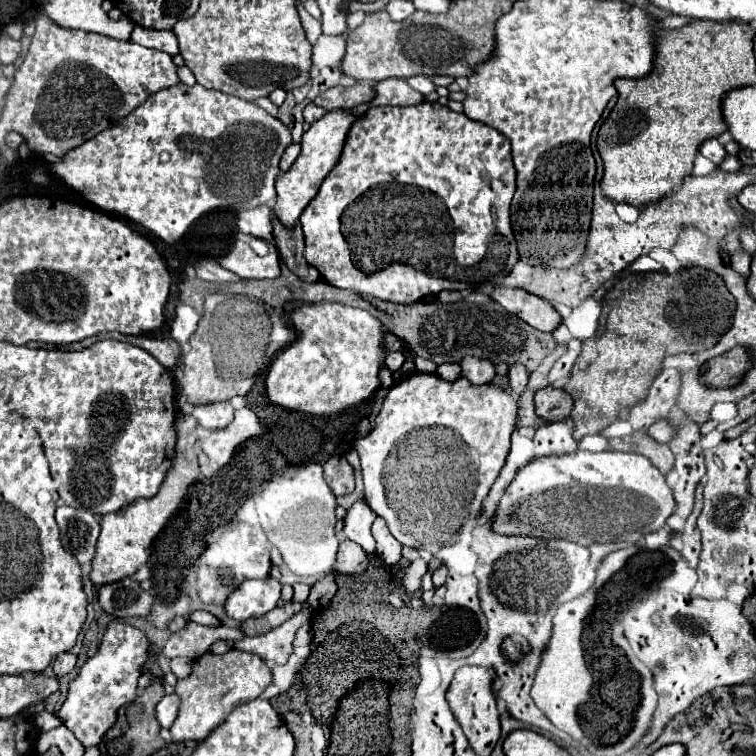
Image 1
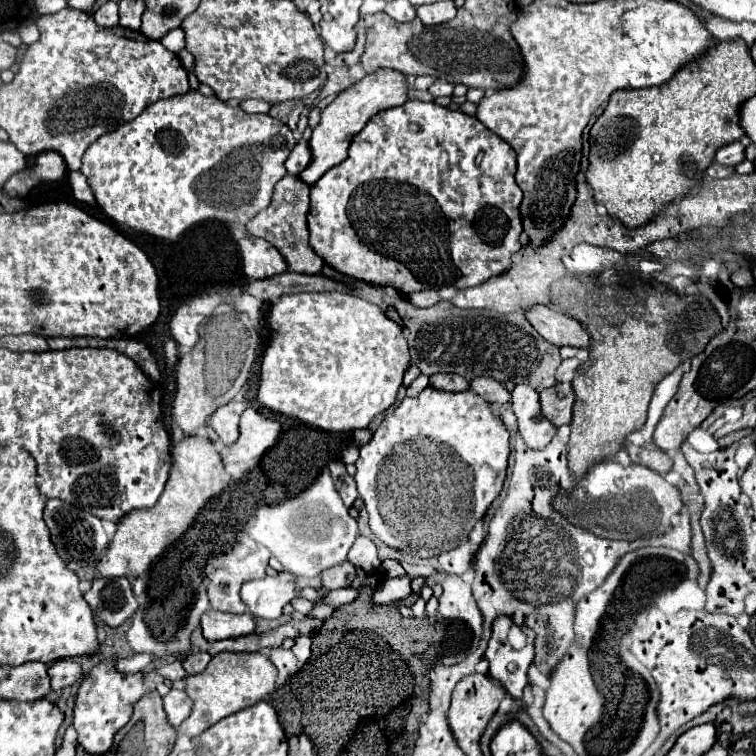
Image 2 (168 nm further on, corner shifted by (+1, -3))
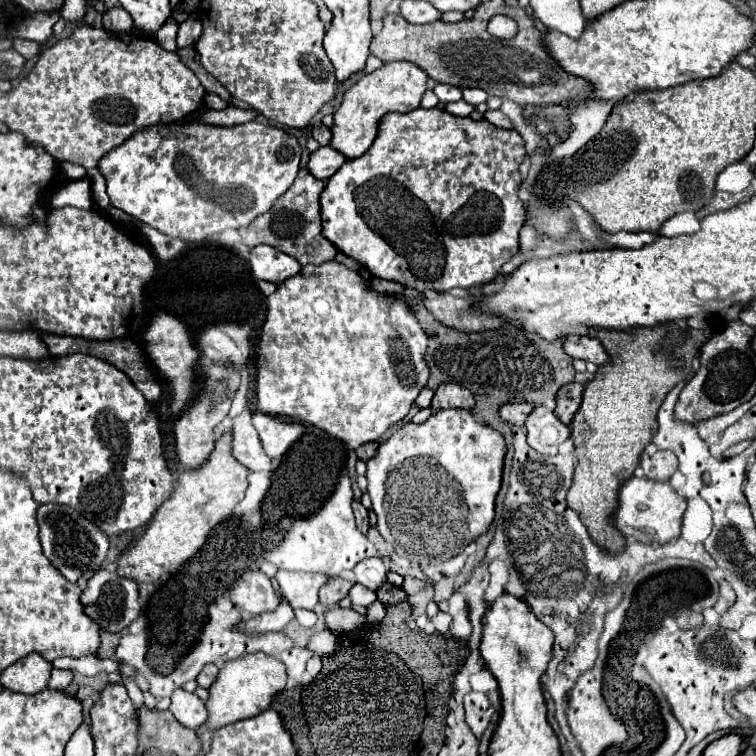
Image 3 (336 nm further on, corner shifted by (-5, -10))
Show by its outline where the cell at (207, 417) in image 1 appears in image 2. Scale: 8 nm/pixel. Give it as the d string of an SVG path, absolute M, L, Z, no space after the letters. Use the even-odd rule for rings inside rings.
M230 401L226 405L222 405L218 411L214 411L214 415L210 417L208 425L216 429L222 445L234 445L238 441L238 423L240 423L240 415L246 409L246 403L236 403Z

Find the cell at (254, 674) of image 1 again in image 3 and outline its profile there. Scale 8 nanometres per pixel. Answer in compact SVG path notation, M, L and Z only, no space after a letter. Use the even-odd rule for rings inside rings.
M264 652L228 660L224 664L224 668L218 672L214 684L208 688L208 692L210 692L210 696L206 700L208 720L204 722L204 726L200 726L196 730L198 736L202 736L204 730L218 730L226 724L232 724L232 722L238 722L244 718L252 718L252 716L264 712L270 706L270 702L274 700L274 696L284 690L284 684L286 684L284 664L280 660L266 656Z

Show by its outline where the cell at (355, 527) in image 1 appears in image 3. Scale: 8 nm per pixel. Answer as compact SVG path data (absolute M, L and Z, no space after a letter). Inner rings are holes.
M374 556L374 558L364 558L360 560L360 564L356 564L354 574L356 574L356 582L368 586L370 590L378 590L384 582L386 582L386 566L382 562L382 558Z

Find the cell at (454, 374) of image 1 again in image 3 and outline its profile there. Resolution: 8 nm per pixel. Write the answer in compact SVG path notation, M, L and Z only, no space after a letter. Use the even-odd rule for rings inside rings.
M444 382L436 388L434 398L432 398L432 410L444 410L444 408L474 408L474 396L468 388L454 384L454 382Z

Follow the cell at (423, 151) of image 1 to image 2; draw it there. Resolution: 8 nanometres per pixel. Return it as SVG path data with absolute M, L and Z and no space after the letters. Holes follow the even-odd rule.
M406 101L402 107L384 109L374 115L366 127L352 139L348 149L348 159L340 165L328 169L310 191L310 211L308 211L308 231L310 231L310 245L312 249L324 257L328 265L344 275L352 275L362 279L374 287L394 287L402 295L416 293L422 289L438 291L442 287L454 289L468 289L474 285L482 285L494 275L500 275L512 267L510 257L520 249L520 233L522 233L522 219L520 219L520 201L522 191L514 181L516 173L516 153L514 149L496 133L486 129L476 117L470 117L462 111L454 111L442 107L438 103L424 103L424 101Z

